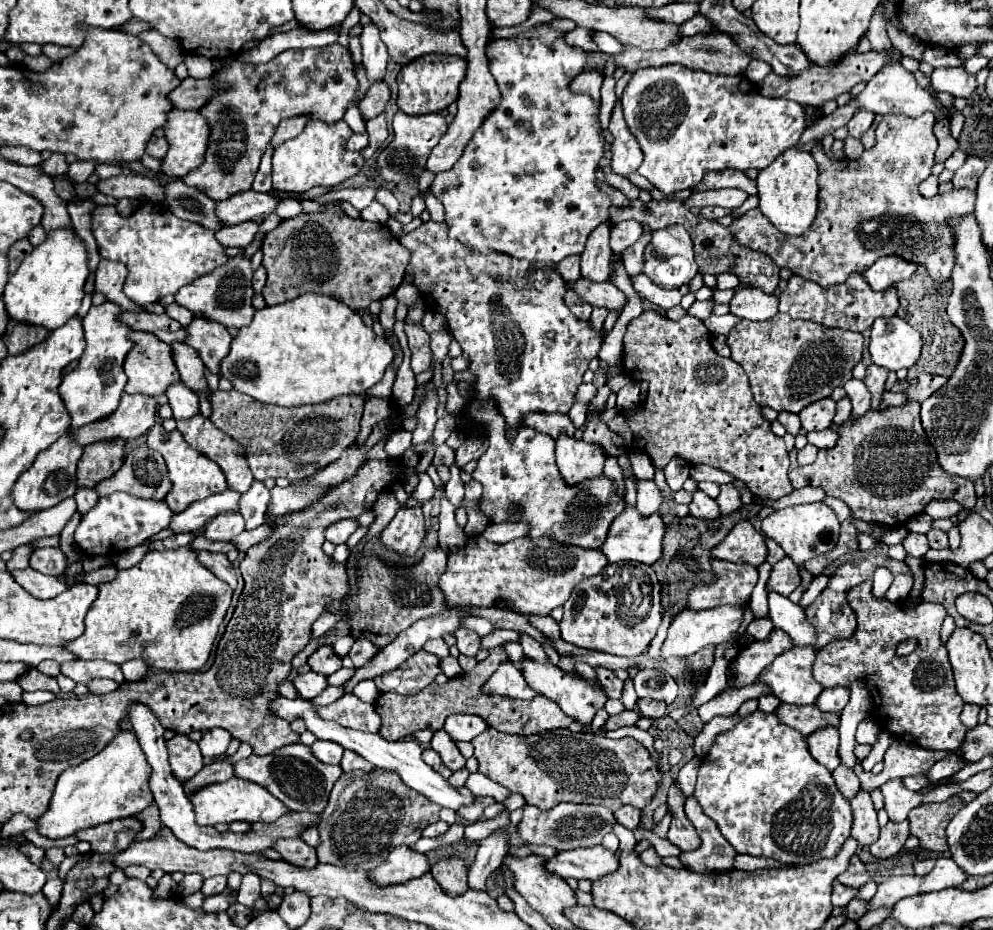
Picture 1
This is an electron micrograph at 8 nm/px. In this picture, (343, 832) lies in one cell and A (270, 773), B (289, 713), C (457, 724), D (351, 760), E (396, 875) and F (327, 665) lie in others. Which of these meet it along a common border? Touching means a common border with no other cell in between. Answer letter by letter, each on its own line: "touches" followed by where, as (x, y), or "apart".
A: touches (330, 794)
B: touches (408, 785)
C: apart
D: touches (367, 771)
E: touches (388, 855)
F: apart

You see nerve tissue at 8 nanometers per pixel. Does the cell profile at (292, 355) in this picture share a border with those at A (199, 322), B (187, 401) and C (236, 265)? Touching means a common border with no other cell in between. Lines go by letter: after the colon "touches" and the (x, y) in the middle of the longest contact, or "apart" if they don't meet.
A: touches (224, 356)
B: apart
C: touches (250, 322)

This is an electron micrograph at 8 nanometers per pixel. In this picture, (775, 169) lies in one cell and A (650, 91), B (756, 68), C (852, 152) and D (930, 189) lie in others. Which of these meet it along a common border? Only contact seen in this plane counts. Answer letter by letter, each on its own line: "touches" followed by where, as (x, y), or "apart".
A: touches (777, 157)
B: apart
C: apart
D: apart

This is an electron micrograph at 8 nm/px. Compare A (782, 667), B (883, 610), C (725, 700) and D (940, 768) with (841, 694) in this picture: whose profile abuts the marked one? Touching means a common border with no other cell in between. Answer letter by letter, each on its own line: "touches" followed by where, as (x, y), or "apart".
A: touches (818, 696)
B: touches (836, 686)
C: apart
D: apart

